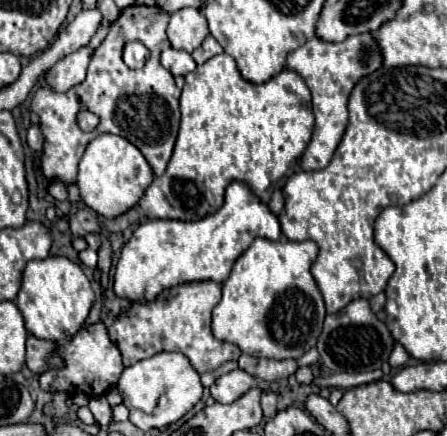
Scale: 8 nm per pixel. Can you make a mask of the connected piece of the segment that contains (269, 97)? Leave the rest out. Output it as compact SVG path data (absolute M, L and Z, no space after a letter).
M217 54L185 76L185 86L181 92L181 130L171 162L163 174L165 198L173 210L153 210L151 198L143 198L139 208L149 218L171 218L183 222L201 220L223 206L225 188L233 180L247 184L259 202L267 204L271 200L271 194L277 188L283 188L287 178L297 170L299 158L311 140L311 132L311 92L301 76L285 68L271 80L263 82L259 90L259 84L241 78L235 60L229 54Z

